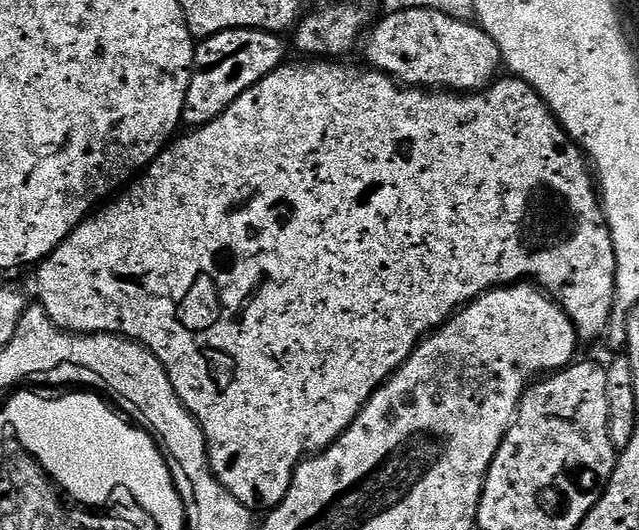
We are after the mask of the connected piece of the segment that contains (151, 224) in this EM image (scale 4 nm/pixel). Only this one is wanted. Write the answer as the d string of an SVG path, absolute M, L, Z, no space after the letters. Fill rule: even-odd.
M343 60L299 61L303 62L295 62L292 66L290 64L278 66L272 74L267 74L255 86L249 87L218 118L206 122L204 126L192 129L187 132L184 138L182 136L176 137L152 160L150 166L126 187L125 192L120 193L114 200L108 201L94 216L84 218L82 224L33 270L35 273L35 294L39 297L36 298L38 305L43 307L44 312L50 316L52 322L59 329L76 334L122 335L124 338L130 338L133 342L140 342L148 350L154 352L157 360L161 360L177 396L185 404L189 413L199 421L199 427L203 429L203 435L207 441L207 458L211 461L211 470L215 473L215 478L234 498L241 504L245 504L252 512L274 510L291 486L291 477L295 475L295 467L312 452L322 452L328 446L332 446L353 424L353 420L359 415L365 403L375 395L375 391L399 369L401 364L405 364L405 360L415 351L415 347L432 330L439 329L456 310L466 306L474 298L480 298L485 291L493 290L497 286L510 286L516 282L530 280L546 290L563 307L564 312L571 317L571 322L578 330L580 339L583 340L587 340L587 338L602 339L606 335L607 321L615 299L615 269L617 268L615 249L611 239L611 230L607 226L607 218L603 215L601 195L597 189L597 182L593 177L589 159L582 149L571 141L571 137L564 130L563 125L543 105L541 96L532 86L525 84L517 77L506 76L507 78L500 77L492 82L482 92L436 92L431 88L404 88L388 74L383 74L374 68L358 70L355 66L346 66L346 61ZM471 162L483 162L483 179L480 182L471 178L470 172L467 171ZM527 258L531 258L531 262L543 262L543 270L523 270L523 266L515 266L515 262L527 262Z

